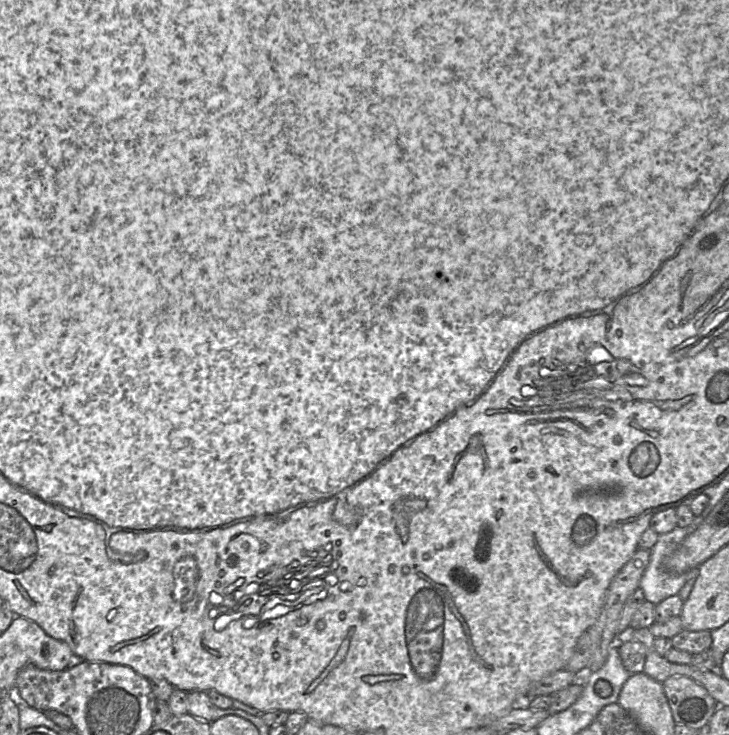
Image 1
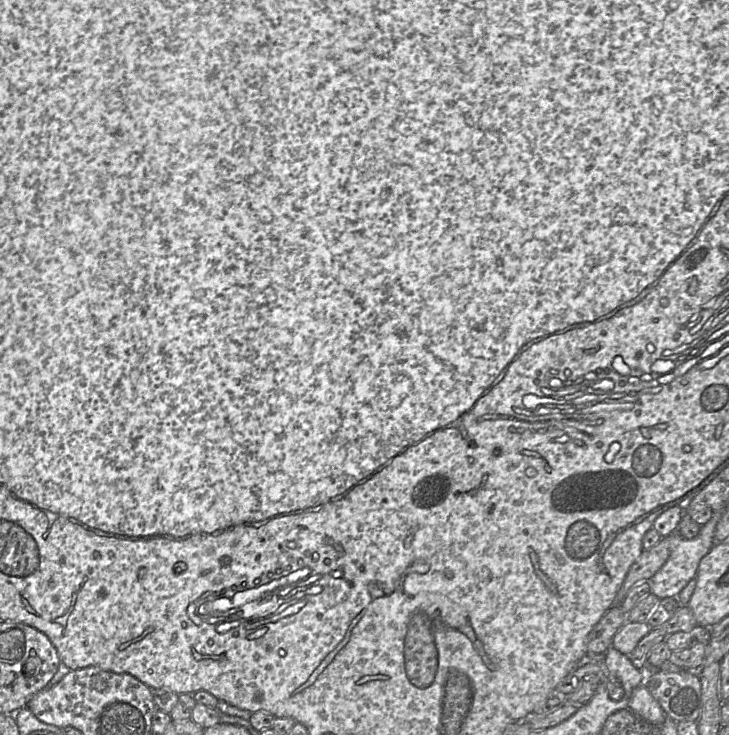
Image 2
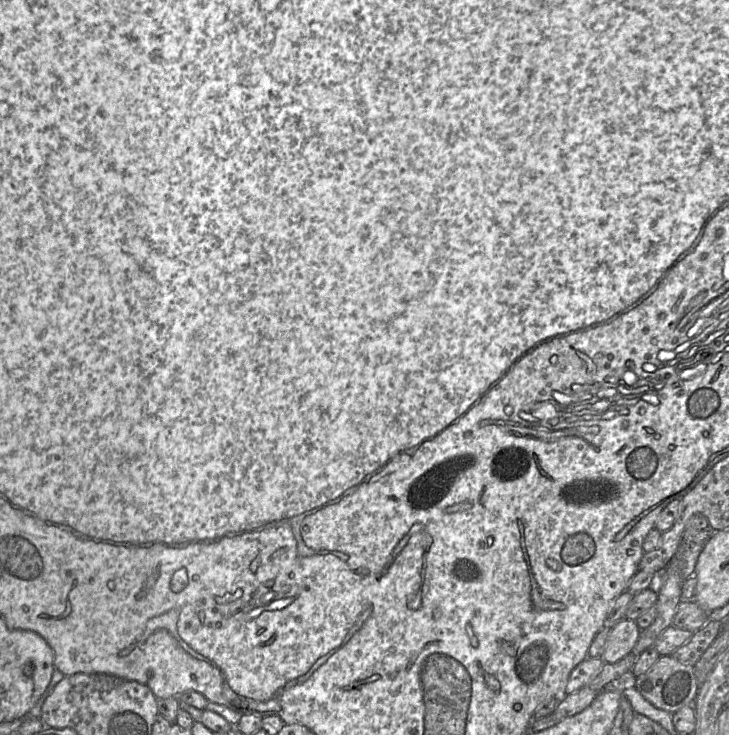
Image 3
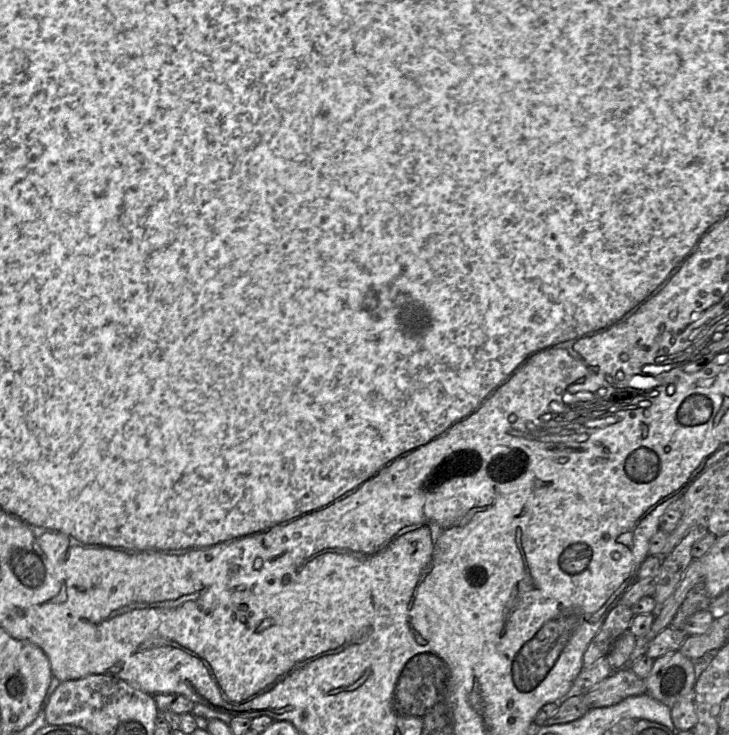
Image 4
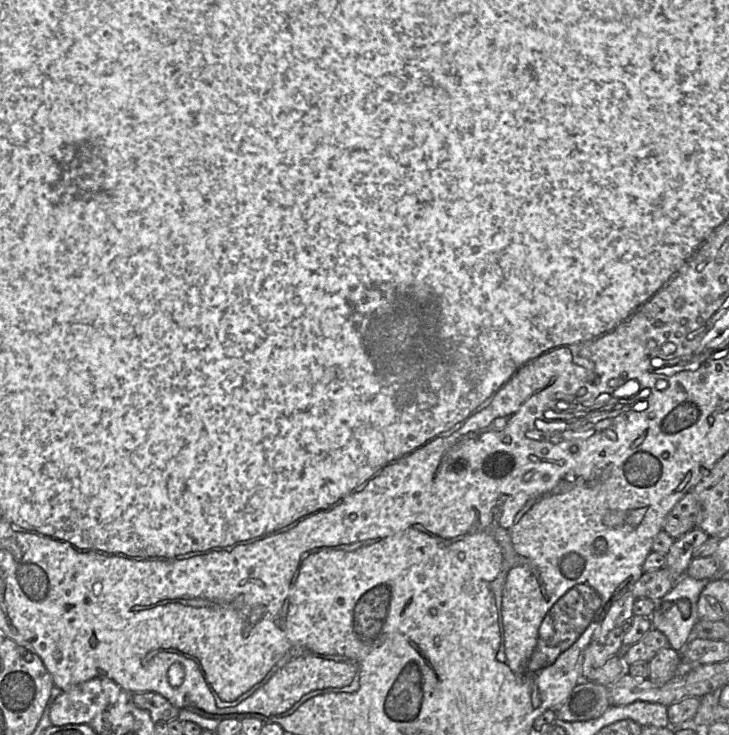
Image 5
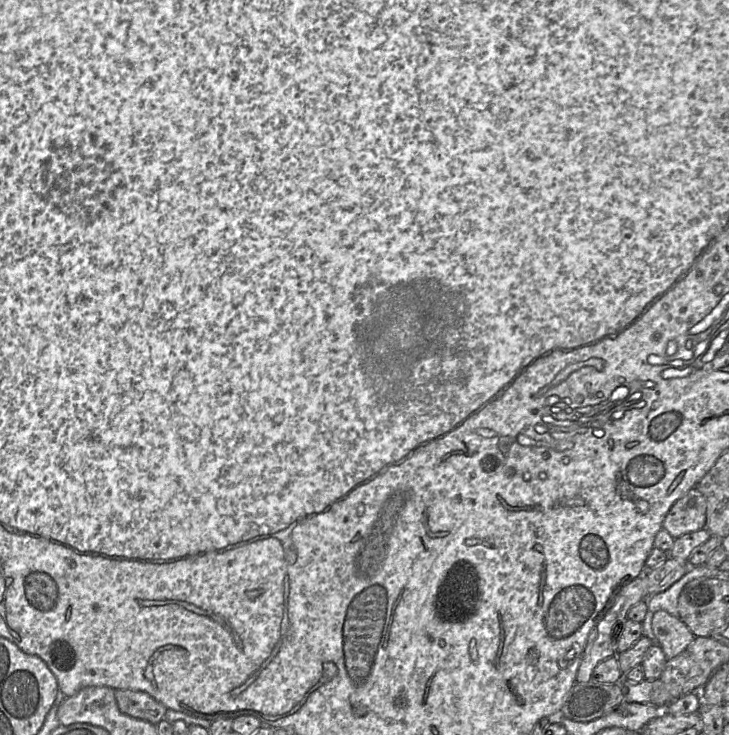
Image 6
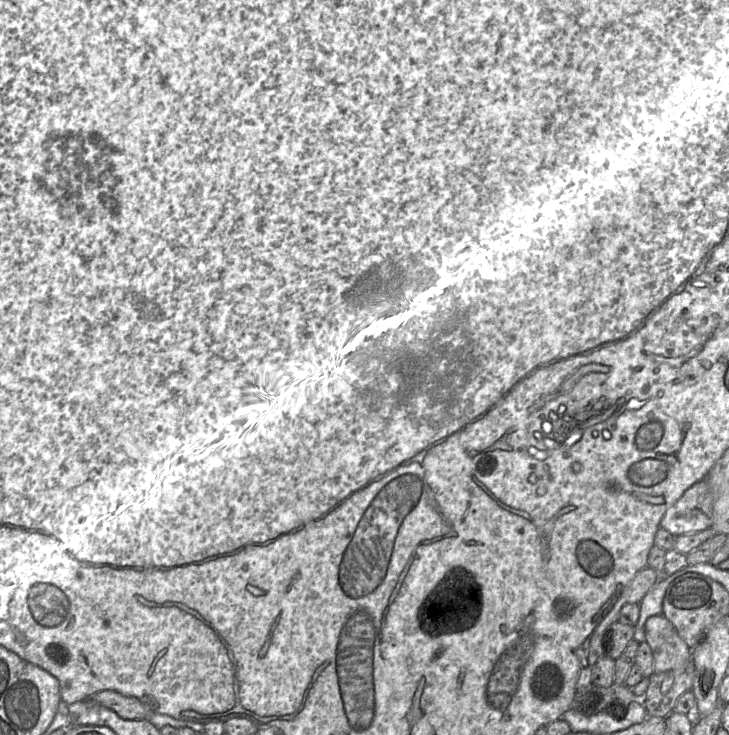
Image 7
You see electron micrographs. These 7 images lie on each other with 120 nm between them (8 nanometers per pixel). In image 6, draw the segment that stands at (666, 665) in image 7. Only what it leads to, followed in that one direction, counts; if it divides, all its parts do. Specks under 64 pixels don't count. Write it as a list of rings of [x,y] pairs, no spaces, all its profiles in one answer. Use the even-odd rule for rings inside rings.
[[[665,610],[653,614],[652,631],[667,660],[682,653],[696,638],[679,617]]]

